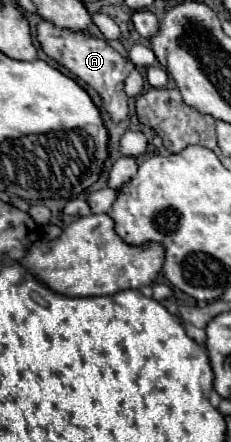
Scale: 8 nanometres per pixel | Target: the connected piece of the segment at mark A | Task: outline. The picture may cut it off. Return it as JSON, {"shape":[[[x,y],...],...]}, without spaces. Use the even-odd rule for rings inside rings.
{"shape":[[[42,21],[38,25],[38,41],[44,49],[44,53],[64,65],[72,75],[80,77],[84,83],[94,87],[98,95],[104,99],[104,105],[112,117],[112,121],[124,121],[128,117],[128,97],[124,93],[124,79],[134,69],[132,61],[122,57],[118,51],[114,51],[104,39],[96,39],[86,31],[72,31],[72,29],[60,29],[52,25],[50,21]]]}

